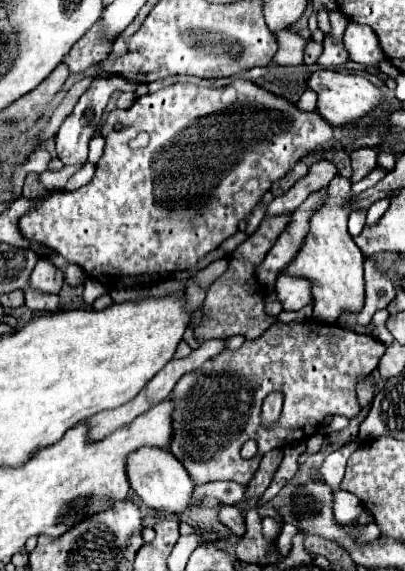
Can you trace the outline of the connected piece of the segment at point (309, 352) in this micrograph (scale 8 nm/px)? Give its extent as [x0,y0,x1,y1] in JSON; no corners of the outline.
[170,320,386,486]

